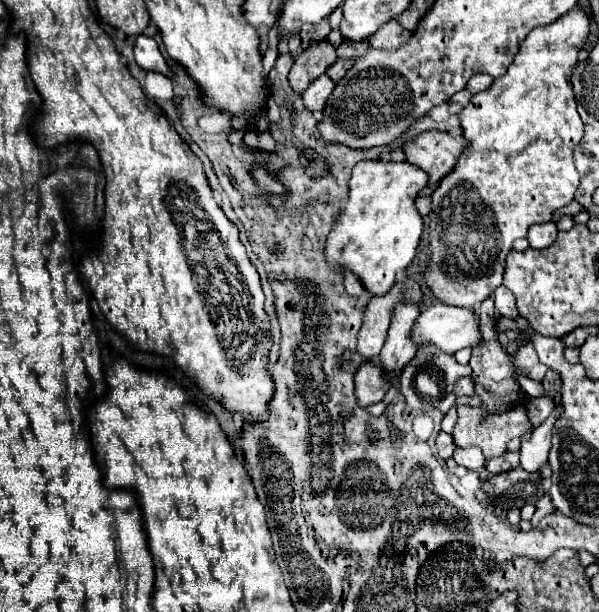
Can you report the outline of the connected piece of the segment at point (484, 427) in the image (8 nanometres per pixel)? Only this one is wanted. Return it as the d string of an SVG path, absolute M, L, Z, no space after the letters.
M521 401L513 403L513 407L509 411L495 413L495 415L489 415L481 407L465 407L465 405L459 405L457 407L457 413L459 413L459 419L457 419L457 425L453 429L455 443L459 447L471 447L471 445L475 445L475 447L479 447L483 451L483 455L487 459L503 455L507 441L511 441L515 437L521 437L523 433L527 433L527 431L533 429L533 425L527 419L525 403L521 403Z

